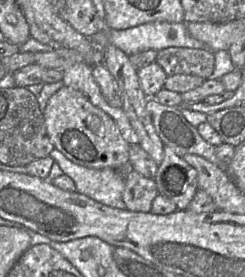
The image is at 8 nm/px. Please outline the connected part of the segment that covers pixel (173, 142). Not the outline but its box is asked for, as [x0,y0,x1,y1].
[146,97,227,170]

